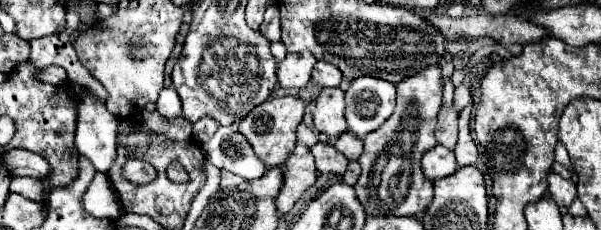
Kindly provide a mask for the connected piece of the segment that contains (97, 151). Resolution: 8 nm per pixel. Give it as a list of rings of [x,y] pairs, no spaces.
[[[81,94],[77,100],[77,130],[75,130],[75,148],[81,156],[89,158],[97,172],[107,174],[111,162],[115,160],[115,148],[117,148],[117,130],[119,130],[119,118],[113,116],[101,100],[91,98],[91,94]]]

